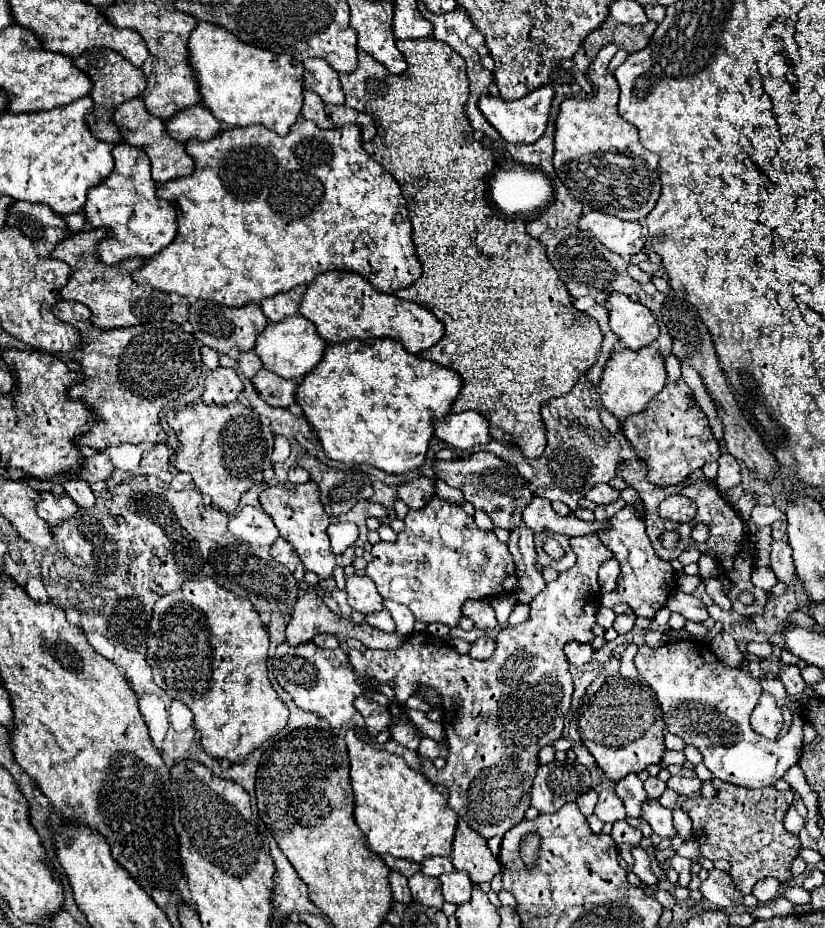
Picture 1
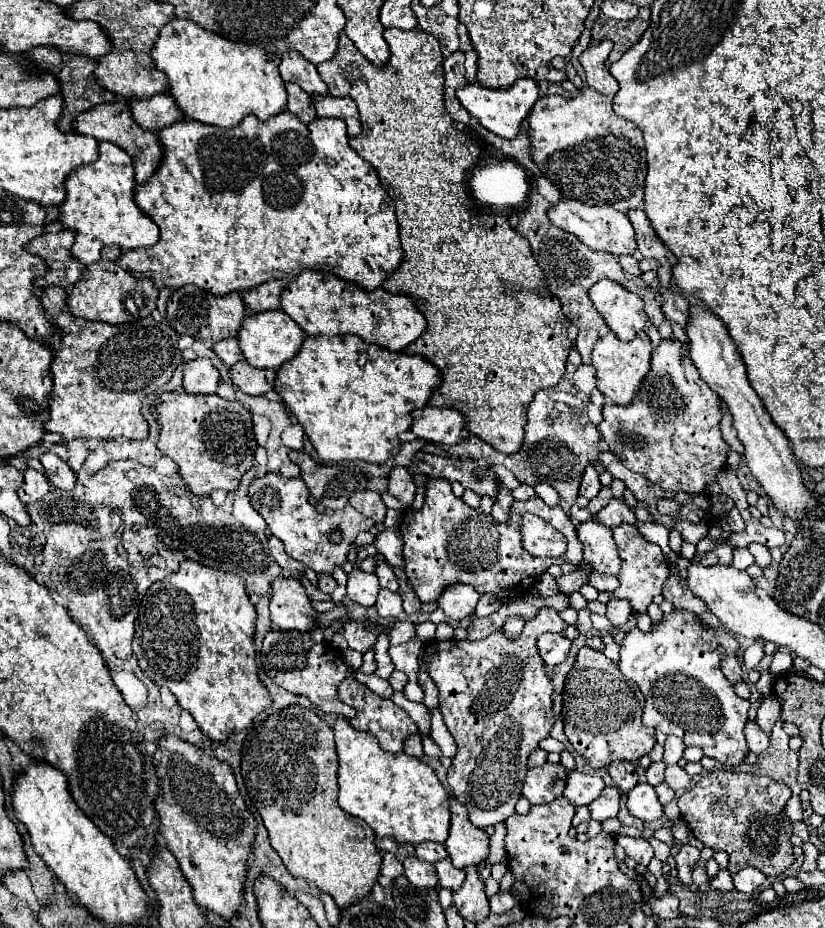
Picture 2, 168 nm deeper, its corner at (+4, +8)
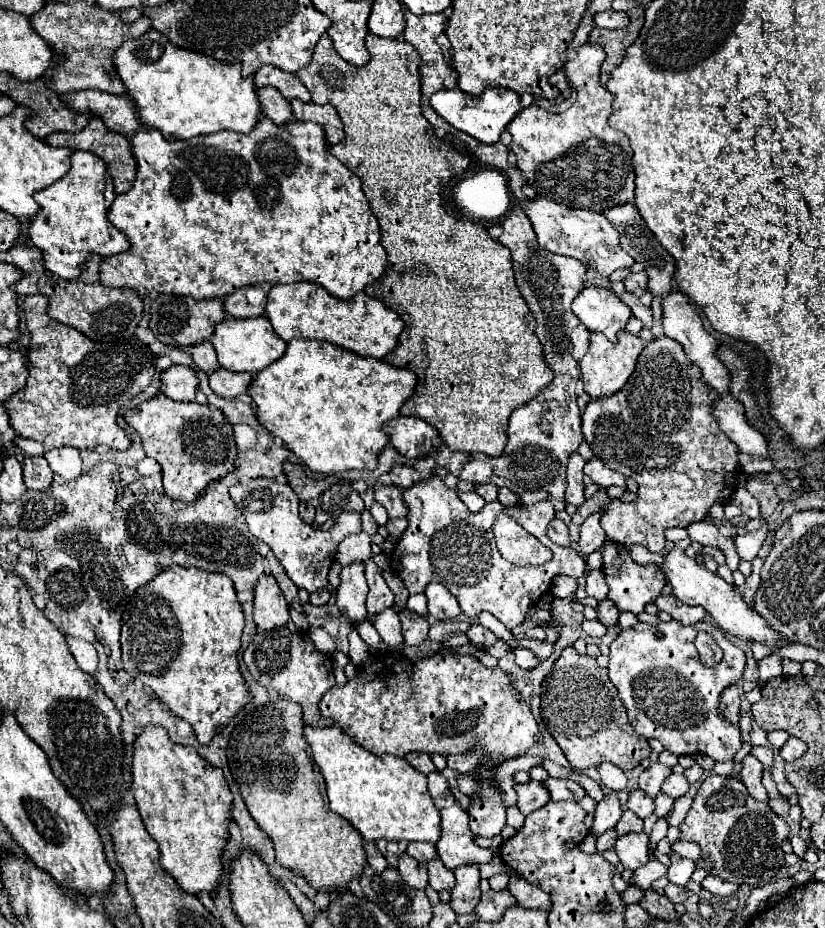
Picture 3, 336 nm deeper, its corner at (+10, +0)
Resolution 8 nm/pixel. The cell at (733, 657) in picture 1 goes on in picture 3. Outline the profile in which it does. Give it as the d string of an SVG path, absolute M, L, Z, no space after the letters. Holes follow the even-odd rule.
M734 684L724 688L724 692L720 696L720 710L728 720L732 720L732 724L738 724L738 718L740 718L740 694L738 694L738 688Z

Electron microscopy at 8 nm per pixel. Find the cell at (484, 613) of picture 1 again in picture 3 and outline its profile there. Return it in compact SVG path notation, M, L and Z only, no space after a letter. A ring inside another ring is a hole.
M428 584L426 586L426 598L428 598L428 612L432 618L446 622L446 620L454 620L454 618L462 616L456 596L452 596L446 586Z

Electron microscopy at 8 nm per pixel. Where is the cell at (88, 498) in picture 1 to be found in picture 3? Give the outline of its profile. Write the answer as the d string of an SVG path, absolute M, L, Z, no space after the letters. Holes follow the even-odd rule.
M26 456L22 470L24 470L24 482L30 490L50 488L54 474L52 474L44 456L34 456L34 458Z

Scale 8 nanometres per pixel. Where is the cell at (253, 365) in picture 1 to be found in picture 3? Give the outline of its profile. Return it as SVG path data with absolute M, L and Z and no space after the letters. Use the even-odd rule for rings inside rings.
M204 340L204 342L196 344L196 346L190 346L190 354L194 358L194 364L200 370L208 372L208 374L212 374L212 372L216 372L220 368L218 358L216 358L216 352L214 352L212 344L208 344L208 340Z

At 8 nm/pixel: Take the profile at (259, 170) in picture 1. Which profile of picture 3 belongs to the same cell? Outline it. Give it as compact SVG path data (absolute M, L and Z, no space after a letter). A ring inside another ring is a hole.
M264 118L264 120L260 120L260 124L256 124L256 128L254 128L250 134L214 132L214 134L196 136L196 138L190 138L190 140L166 140L158 130L152 128L152 130L140 130L140 132L136 132L136 136L132 136L130 142L132 142L134 158L136 158L136 162L138 162L138 172L136 172L134 186L128 190L128 194L116 196L116 200L114 200L114 204L112 204L112 208L110 208L110 222L112 222L118 230L122 230L122 232L128 236L128 240L130 240L132 246L130 246L128 252L122 252L122 254L116 254L116 256L110 256L110 258L104 258L104 260L102 260L102 264L100 264L100 282L102 282L104 286L112 286L112 288L134 288L134 290L148 290L148 292L150 292L150 290L156 290L156 292L162 292L162 294L182 294L182 296L186 294L186 296L192 296L192 298L226 298L228 294L232 294L232 292L236 292L236 290L240 290L240 288L244 288L244 286L254 286L254 284L262 284L262 282L268 282L268 284L278 284L278 282L280 282L280 284L282 284L282 282L300 282L300 280L308 280L308 282L314 282L314 284L324 286L332 296L342 298L342 300L348 300L348 298L356 296L360 290L364 290L368 284L376 282L376 280L384 274L388 260L386 260L386 250L384 250L384 246L382 246L382 242L380 242L380 224L378 224L376 216L374 216L372 210L370 210L370 204L368 204L368 200L366 200L366 194L362 192L362 182L360 182L360 178L356 178L356 174L354 174L352 170L348 170L336 156L330 154L330 144L328 144L326 132L324 132L324 128L320 128L320 124L294 120L294 122L288 122L286 126L278 126L278 124L274 124L272 120Z

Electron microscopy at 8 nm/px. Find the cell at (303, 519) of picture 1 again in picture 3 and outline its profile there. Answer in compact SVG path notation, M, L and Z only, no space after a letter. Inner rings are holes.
M254 478L246 484L238 484L230 488L230 496L236 506L242 510L248 530L258 538L264 540L280 564L284 566L286 574L298 588L306 588L308 592L316 592L328 586L328 570L336 558L338 544L350 536L362 532L362 522L358 512L342 512L332 528L320 530L312 524L306 524L298 514L298 496L288 484L278 484L270 478Z

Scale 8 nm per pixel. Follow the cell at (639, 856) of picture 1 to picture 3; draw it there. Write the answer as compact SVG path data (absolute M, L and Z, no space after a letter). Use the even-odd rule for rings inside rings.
M640 832L640 834L626 834L626 836L620 836L616 840L616 846L614 846L618 858L620 858L620 864L628 870L636 870L640 866L644 866L650 858L648 858L648 834Z

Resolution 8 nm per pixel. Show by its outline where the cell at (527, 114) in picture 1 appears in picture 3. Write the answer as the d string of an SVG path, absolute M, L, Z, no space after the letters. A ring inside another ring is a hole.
M458 88L456 90L440 90L430 98L430 104L454 128L474 136L482 144L496 144L500 140L500 134L512 122L512 118L522 110L520 96L514 90L506 90L506 88L488 88L480 96L470 96Z

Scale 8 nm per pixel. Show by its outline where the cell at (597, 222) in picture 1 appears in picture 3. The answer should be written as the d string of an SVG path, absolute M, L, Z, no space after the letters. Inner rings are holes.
M540 196L536 200L524 202L522 208L528 214L528 218L536 230L540 248L554 252L554 254L578 258L586 266L598 270L600 276L610 276L614 270L628 268L634 264L632 256L628 256L628 252L624 252L620 246L618 230L612 226L612 222L604 214L592 212L588 208L572 210L568 206L556 204L548 198L540 198Z

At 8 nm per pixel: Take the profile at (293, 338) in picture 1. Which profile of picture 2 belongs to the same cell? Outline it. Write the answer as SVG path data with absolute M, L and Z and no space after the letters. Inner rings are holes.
M268 310L268 312L262 312L262 314L260 312L256 312L256 314L248 312L244 316L244 322L242 322L236 338L238 338L238 346L244 354L244 360L250 366L254 366L254 368L274 368L276 370L276 368L280 368L280 364L292 360L298 354L306 334L290 316L286 316L286 312Z

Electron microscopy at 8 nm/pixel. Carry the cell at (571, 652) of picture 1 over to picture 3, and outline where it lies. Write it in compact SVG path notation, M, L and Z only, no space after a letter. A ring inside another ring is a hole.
M516 648L514 654L516 654L516 664L522 668L536 668L542 664L542 660L528 648Z

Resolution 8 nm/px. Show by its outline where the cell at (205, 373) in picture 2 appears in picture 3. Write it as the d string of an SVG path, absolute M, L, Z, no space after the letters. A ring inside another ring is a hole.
M172 366L162 372L162 392L178 402L192 402L198 392L198 374L190 366Z

